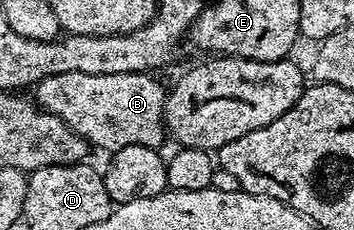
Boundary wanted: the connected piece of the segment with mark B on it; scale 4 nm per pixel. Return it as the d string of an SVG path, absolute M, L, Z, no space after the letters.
M65 72L54 74L34 83L33 98L42 109L62 118L63 123L73 132L77 132L92 147L100 146L106 152L114 152L122 146L162 147L165 139L163 106L165 103L165 86L150 73L145 74L102 74L89 76L89 72Z

